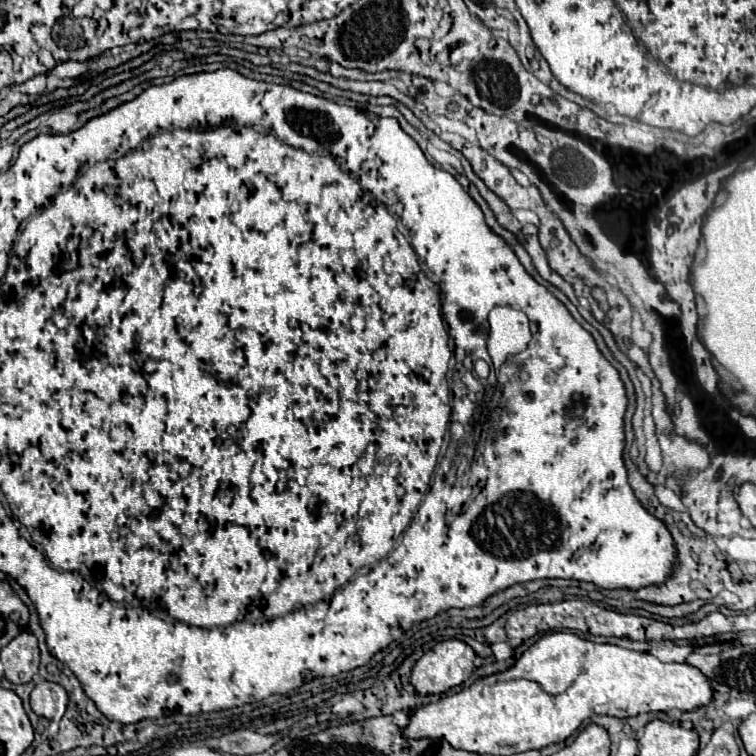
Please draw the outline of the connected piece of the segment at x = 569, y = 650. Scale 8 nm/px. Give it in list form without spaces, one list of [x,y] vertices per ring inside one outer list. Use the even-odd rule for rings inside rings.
[[[547,633],[535,641],[511,669],[477,679],[471,687],[445,695],[435,703],[415,707],[409,715],[407,727],[403,729],[403,737],[445,739],[453,749],[477,755],[513,755],[565,741],[585,719],[589,719],[591,713],[625,719],[647,711],[693,711],[709,701],[709,683],[705,683],[701,671],[687,663],[663,663],[653,655],[629,651],[617,645],[593,643],[573,633]]]

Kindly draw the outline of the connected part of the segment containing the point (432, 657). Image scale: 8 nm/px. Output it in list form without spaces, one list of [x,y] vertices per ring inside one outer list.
[[[447,639],[437,643],[415,663],[411,683],[421,695],[441,695],[469,679],[473,669],[475,651],[459,639]]]

